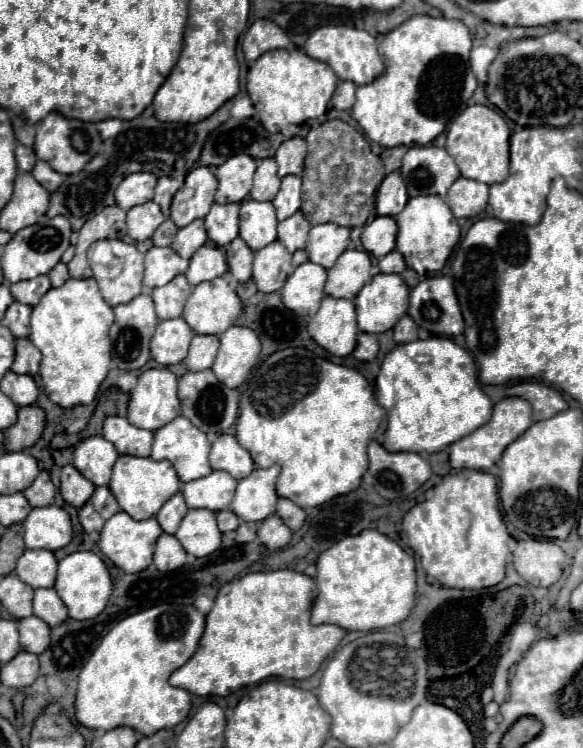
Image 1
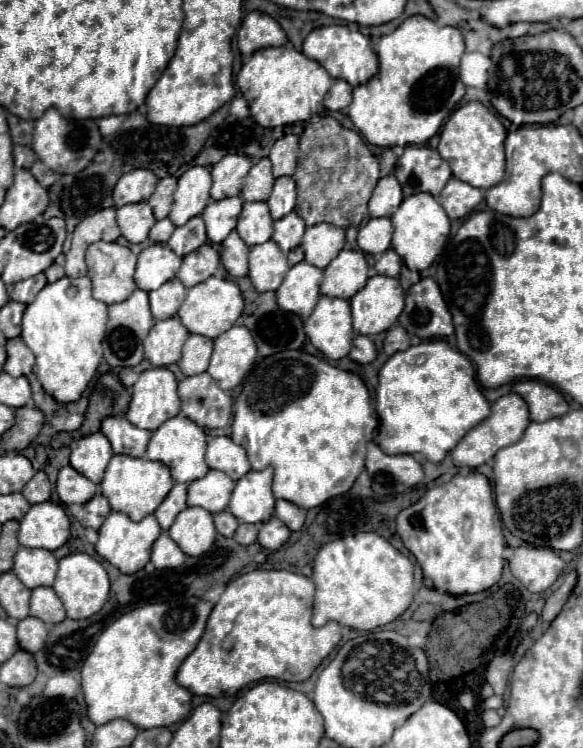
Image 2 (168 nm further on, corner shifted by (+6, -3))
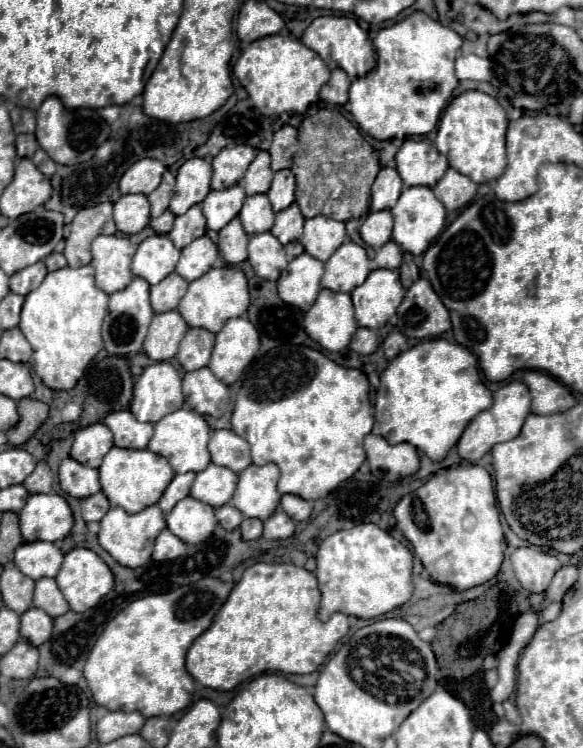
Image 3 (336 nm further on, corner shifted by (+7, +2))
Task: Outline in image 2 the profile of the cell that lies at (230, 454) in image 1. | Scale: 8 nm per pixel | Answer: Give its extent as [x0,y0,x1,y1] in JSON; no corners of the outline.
[206,436,250,480]

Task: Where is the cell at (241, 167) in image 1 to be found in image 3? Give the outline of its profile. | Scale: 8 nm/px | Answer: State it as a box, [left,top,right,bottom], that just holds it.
[211,145,257,189]

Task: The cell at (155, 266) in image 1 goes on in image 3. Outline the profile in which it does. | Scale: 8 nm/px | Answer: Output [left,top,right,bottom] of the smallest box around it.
[131,235,181,285]

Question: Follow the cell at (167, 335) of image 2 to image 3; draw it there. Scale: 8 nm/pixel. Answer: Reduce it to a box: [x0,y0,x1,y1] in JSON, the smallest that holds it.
[143,311,189,361]

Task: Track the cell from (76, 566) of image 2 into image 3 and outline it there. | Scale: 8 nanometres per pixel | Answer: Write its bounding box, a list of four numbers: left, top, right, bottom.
[55,547,113,613]

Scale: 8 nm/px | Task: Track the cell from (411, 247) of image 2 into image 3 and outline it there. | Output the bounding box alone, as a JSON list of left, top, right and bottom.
[391,187,445,255]

